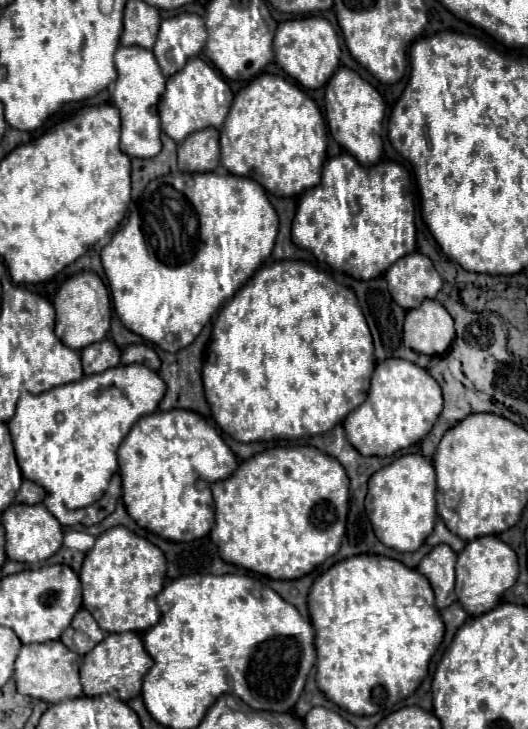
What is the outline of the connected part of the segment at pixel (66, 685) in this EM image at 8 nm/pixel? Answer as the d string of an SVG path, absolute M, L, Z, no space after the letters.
M51 640L47 644L29 644L21 646L21 652L15 660L15 682L19 694L27 694L31 698L45 700L49 704L77 698L83 694L81 678L79 678L79 656L67 650L59 640Z

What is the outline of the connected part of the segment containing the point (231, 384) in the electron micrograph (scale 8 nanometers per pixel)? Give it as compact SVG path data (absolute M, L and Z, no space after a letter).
M281 260L281 262L273 262L269 266L259 268L245 286L241 286L235 296L223 306L223 310L219 312L217 322L213 324L213 336L211 336L211 344L207 348L205 354L205 362L203 362L203 386L205 386L205 396L207 402L211 406L211 414L215 418L215 422L219 424L219 428L233 436L239 442L255 442L255 440L273 440L273 438L301 438L301 436L315 436L315 434L325 434L329 432L335 424L343 422L343 418L355 410L355 406L359 406L359 402L363 402L363 398L367 396L369 390L369 378L371 372L375 368L375 356L373 356L373 338L369 332L369 326L365 324L363 312L357 304L357 298L351 290L347 288L339 288L339 282L335 282L329 274L319 272L317 268L313 268L307 262L301 260Z

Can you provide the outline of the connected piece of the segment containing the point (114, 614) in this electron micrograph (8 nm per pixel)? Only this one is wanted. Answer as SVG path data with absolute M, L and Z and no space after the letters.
M115 526L97 536L95 546L85 554L79 570L83 608L91 610L91 616L105 632L145 632L161 618L155 598L165 584L165 572L167 560L161 548L125 526Z

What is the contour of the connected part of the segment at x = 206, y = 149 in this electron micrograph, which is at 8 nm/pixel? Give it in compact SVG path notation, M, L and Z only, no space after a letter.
M205 128L189 134L179 146L179 168L183 172L213 172L221 166L219 130Z

